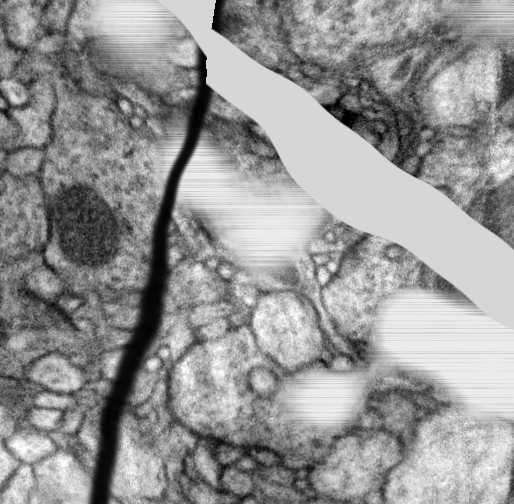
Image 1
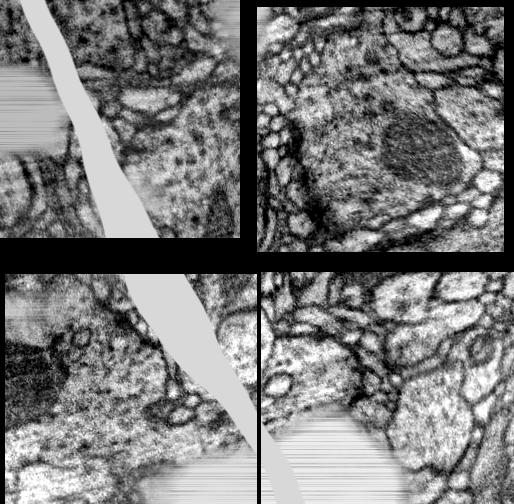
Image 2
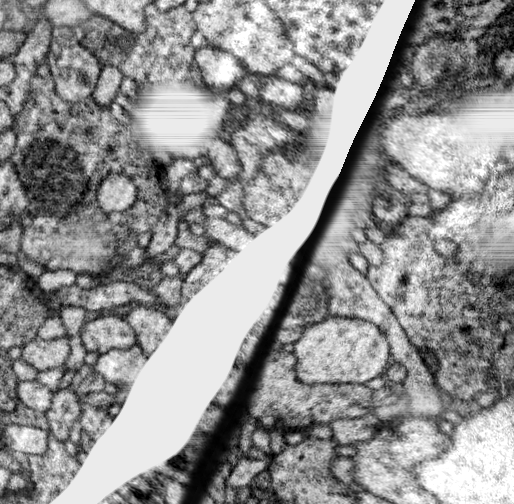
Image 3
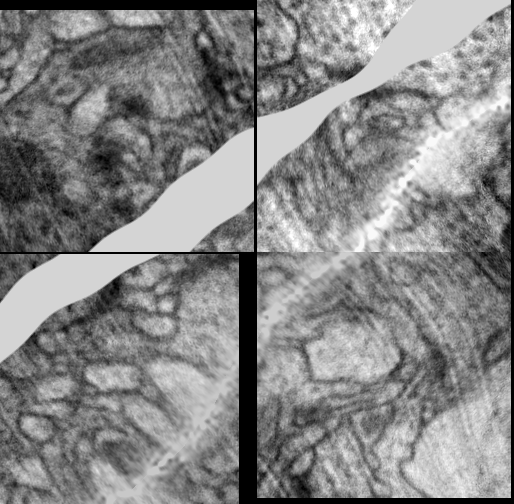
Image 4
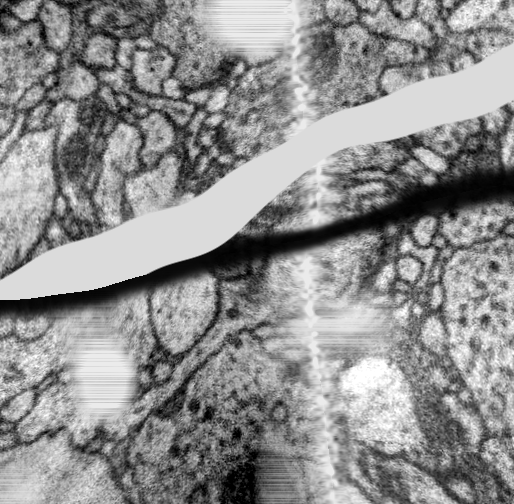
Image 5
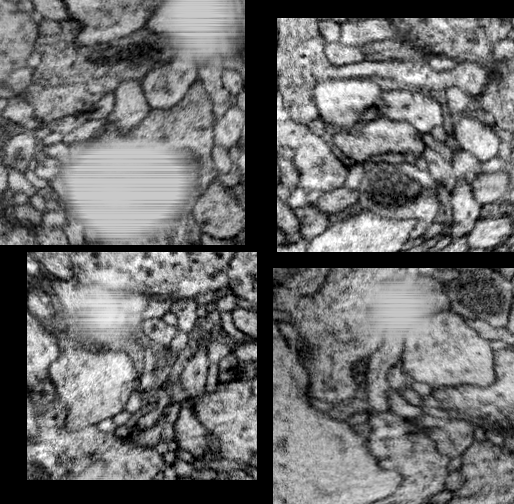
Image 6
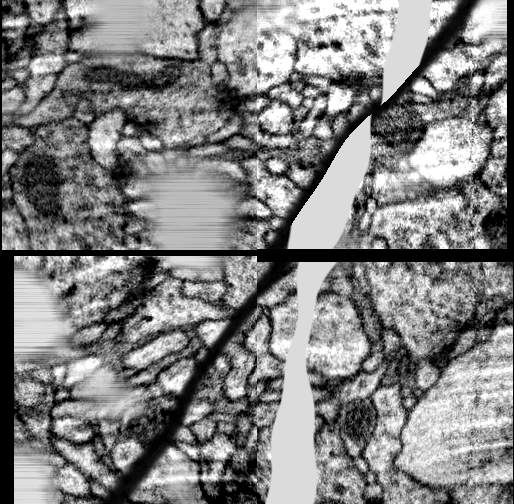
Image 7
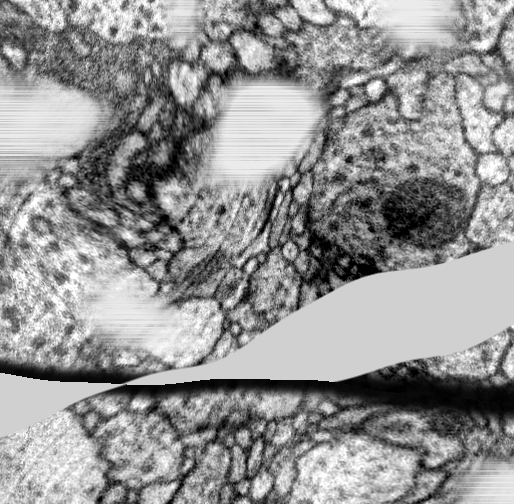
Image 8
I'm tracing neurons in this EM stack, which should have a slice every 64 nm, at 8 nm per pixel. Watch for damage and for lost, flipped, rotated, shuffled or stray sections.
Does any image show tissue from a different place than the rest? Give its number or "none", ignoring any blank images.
none

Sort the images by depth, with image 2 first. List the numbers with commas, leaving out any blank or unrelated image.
2, 1, 8, 5, 3, 6, 4, 7

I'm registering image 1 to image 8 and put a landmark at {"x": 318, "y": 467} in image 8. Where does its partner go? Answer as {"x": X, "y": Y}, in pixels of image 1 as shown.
{"x": 140, "y": 468}

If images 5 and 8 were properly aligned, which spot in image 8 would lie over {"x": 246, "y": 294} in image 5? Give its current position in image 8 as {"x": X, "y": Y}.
{"x": 200, "y": 278}

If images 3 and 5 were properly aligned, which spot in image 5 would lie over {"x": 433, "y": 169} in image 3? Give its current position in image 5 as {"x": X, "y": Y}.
{"x": 346, "y": 384}

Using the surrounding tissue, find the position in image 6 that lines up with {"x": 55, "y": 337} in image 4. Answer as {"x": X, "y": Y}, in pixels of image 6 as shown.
{"x": 468, "y": 76}

